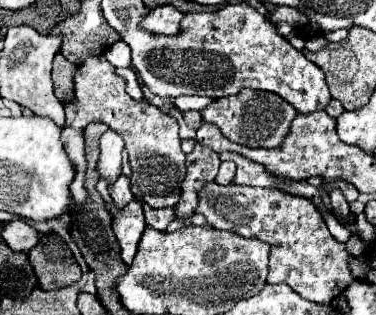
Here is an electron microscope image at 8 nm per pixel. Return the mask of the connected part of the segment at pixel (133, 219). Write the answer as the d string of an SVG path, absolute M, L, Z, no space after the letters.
M99 180L96 188L104 199L110 213L112 213L112 231L118 239L118 245L122 249L120 257L122 261L130 267L134 255L138 253L138 243L142 239L142 233L146 229L146 221L144 221L144 211L142 211L142 203L140 201L130 201L126 207L116 207L112 201L107 189L107 181Z

